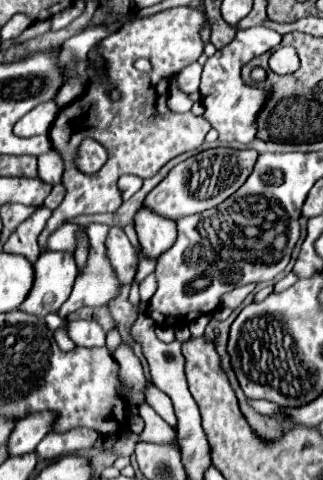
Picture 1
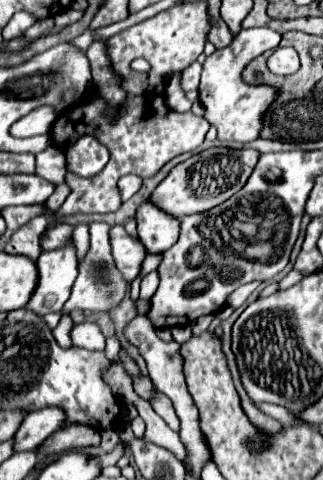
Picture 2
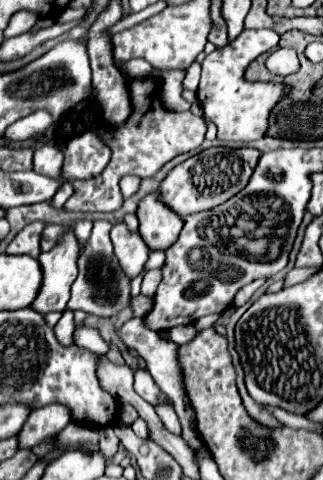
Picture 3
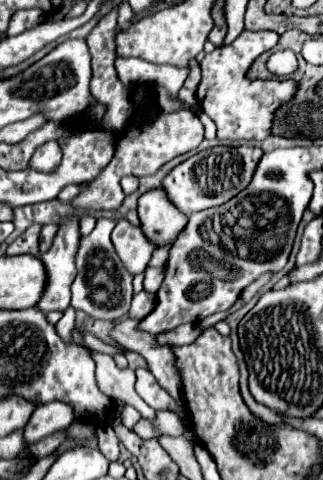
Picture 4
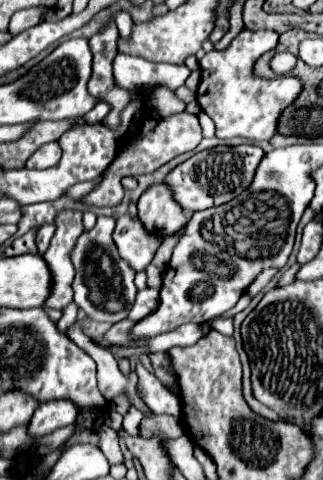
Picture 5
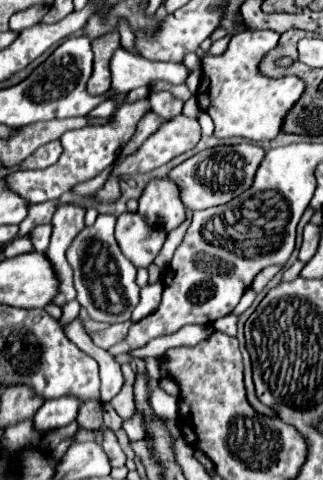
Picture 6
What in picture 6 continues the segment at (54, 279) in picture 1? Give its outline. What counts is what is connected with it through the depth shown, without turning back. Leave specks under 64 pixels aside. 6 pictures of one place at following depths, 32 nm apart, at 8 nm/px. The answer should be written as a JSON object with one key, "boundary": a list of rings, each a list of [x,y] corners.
{"boundary":[[[60,206],[52,218],[52,238],[46,252],[56,276],[58,276],[58,296],[52,298],[52,304],[62,308],[66,302],[76,298],[76,290],[72,286],[72,266],[66,260],[68,244],[72,244],[76,232],[84,228],[84,212],[78,206]]]}

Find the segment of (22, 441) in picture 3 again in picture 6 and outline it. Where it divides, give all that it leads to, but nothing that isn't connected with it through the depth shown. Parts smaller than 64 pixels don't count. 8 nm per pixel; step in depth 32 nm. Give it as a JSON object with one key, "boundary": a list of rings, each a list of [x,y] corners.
{"boundary":[[[64,396],[60,400],[48,400],[40,406],[36,416],[32,418],[34,430],[38,434],[46,434],[60,426],[66,426],[76,420],[78,408],[80,408],[80,402],[72,396]]]}

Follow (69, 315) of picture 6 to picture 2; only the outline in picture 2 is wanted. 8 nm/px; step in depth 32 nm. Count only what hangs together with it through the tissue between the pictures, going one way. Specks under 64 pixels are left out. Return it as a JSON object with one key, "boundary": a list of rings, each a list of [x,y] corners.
{"boundary":[[[62,316],[60,324],[54,328],[54,338],[56,338],[56,342],[60,344],[60,348],[72,348],[70,328],[72,328],[72,320],[70,320],[70,316]]]}

